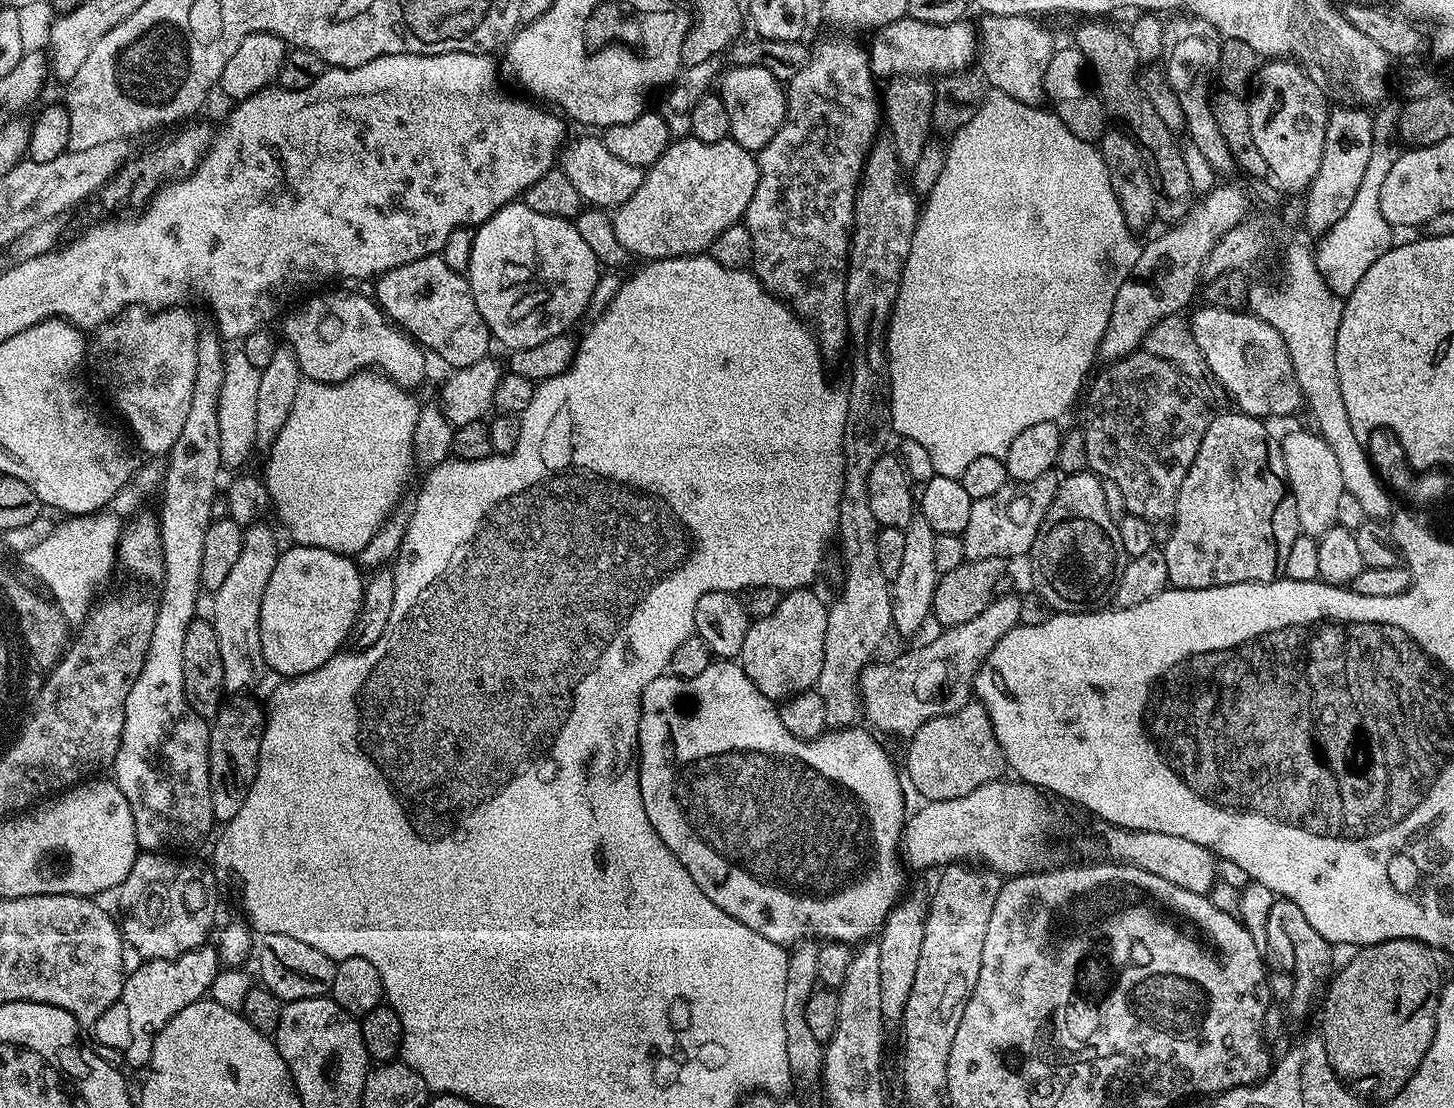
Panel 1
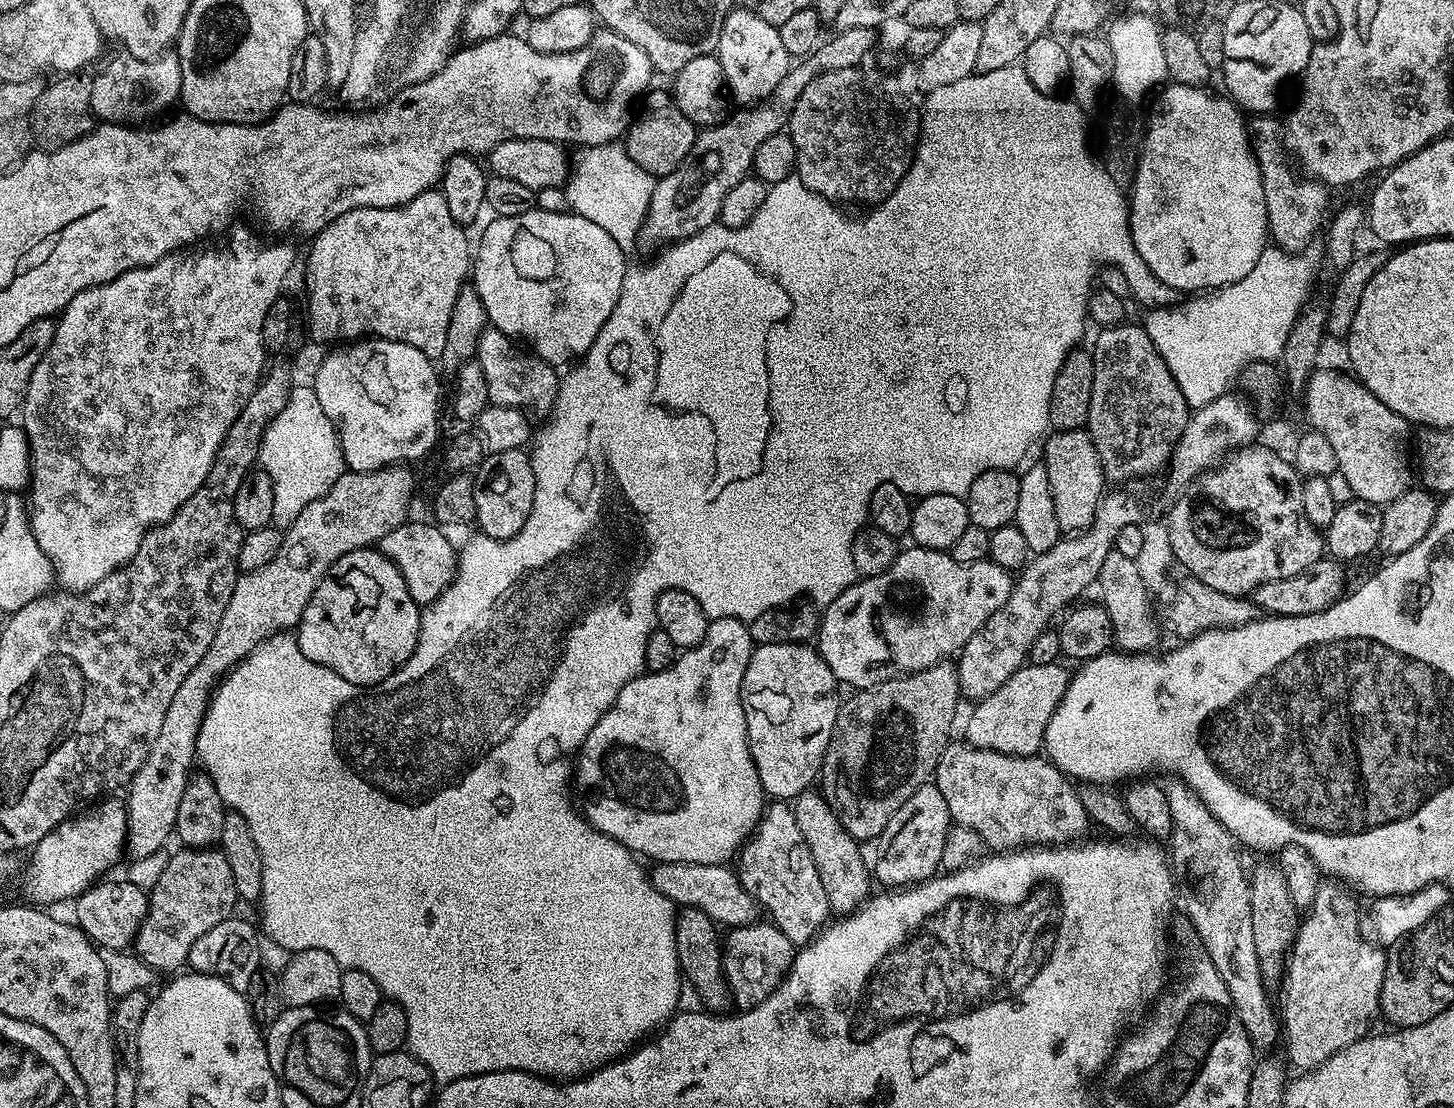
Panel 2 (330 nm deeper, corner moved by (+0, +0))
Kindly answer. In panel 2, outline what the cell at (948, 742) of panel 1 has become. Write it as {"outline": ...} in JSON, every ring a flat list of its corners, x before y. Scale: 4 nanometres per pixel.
{"outline":[[1025,663,1005,684,998,686,989,696,971,705,972,713,964,724,963,739,971,747,985,748,991,752,1001,752,1007,756,1035,756,1042,748,1042,733,1048,717,1057,703,1058,697,1066,687,1066,675,1056,664,1031,664]]}

